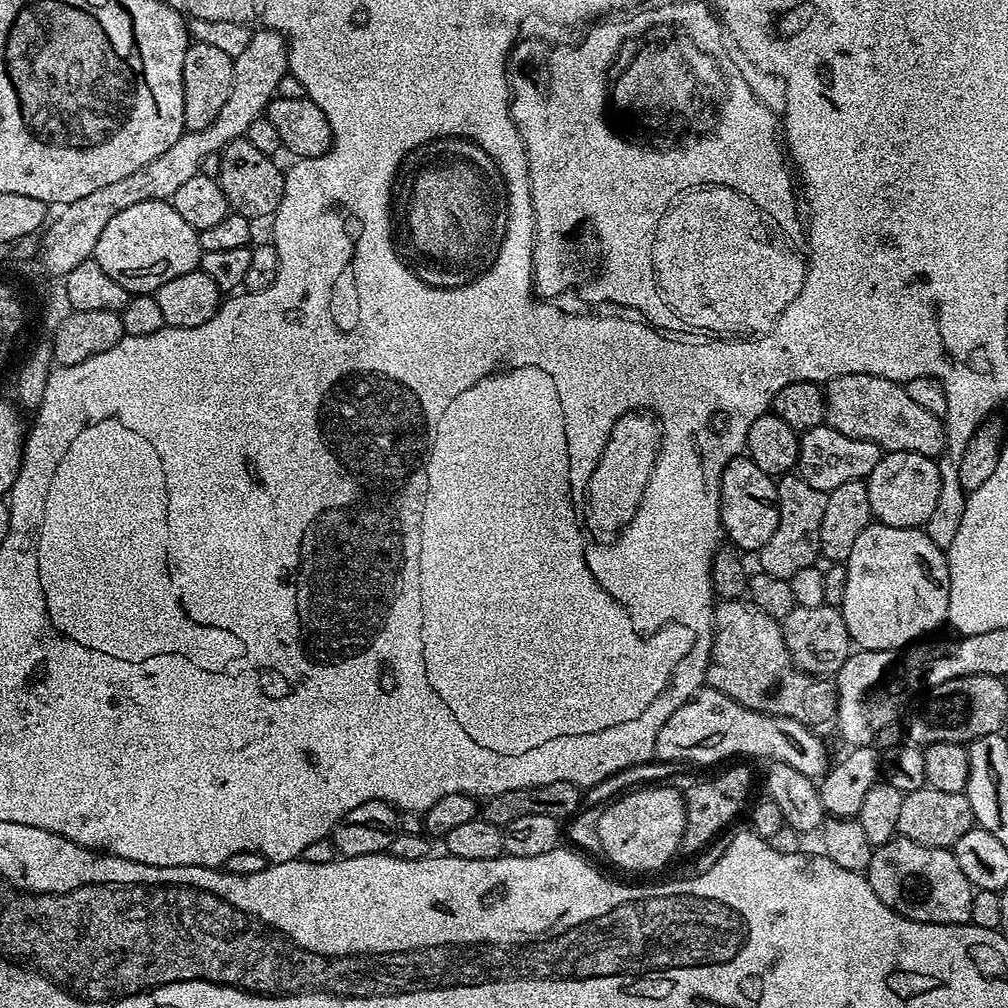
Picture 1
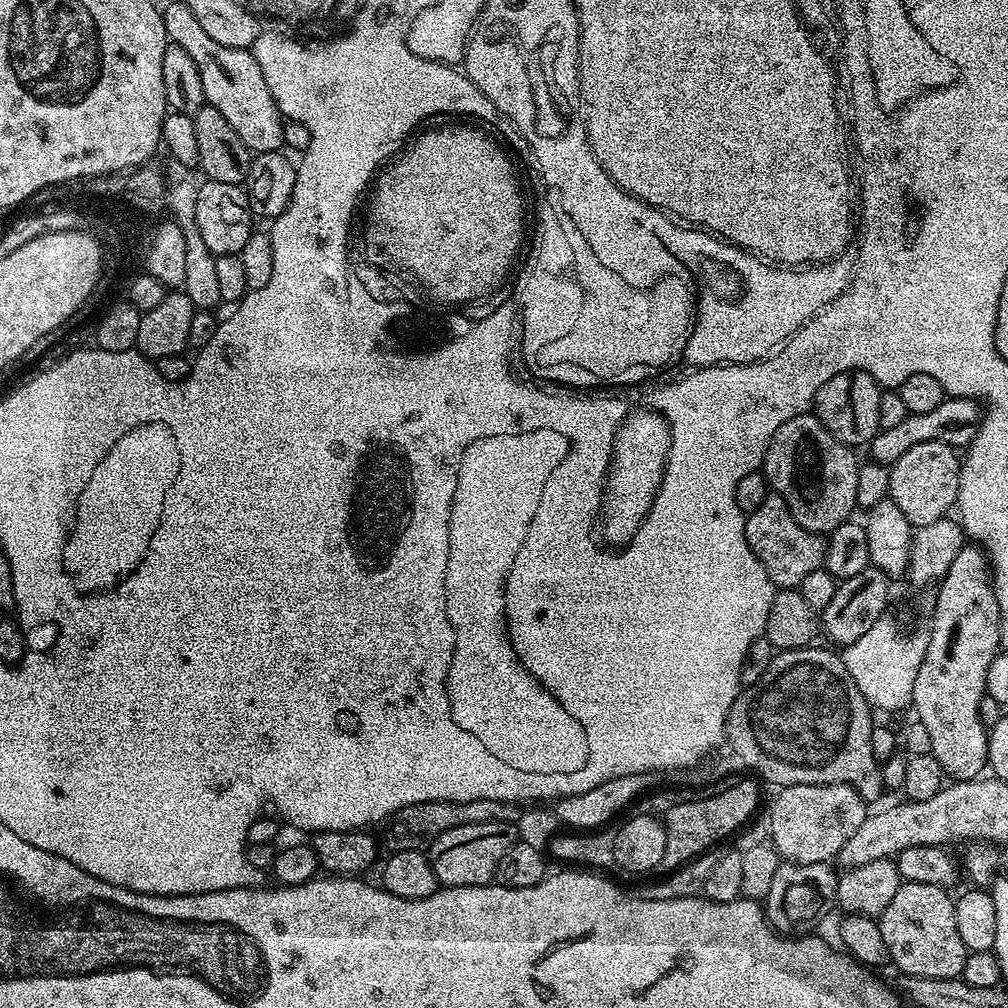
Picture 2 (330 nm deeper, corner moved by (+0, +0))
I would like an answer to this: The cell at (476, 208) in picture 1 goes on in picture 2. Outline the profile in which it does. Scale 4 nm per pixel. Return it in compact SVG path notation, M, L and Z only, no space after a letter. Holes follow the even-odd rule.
M448 118L443 122L445 124L440 124L437 128L426 129L421 136L413 135L407 141L408 149L404 153L401 151L375 177L370 188L372 201L368 204L368 217L362 220L362 227L368 232L368 256L372 256L376 264L384 264L388 272L394 273L394 278L404 287L407 296L424 296L424 300L456 300L462 306L468 306L471 300L486 299L491 292L496 292L503 286L504 279L509 279L513 271L512 264L521 255L520 243L524 240L524 196L520 193L520 180L516 177L516 168L512 165L511 158L482 129L475 128L480 126L460 118Z

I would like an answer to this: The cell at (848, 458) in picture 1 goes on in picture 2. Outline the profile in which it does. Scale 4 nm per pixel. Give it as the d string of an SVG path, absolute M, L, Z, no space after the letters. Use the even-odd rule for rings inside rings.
M966 396L946 398L942 406L929 410L927 414L909 414L902 418L902 422L898 422L898 426L881 428L870 445L871 459L875 463L891 466L898 462L898 458L902 458L902 454L906 454L906 450L918 446L918 442L942 442L960 450L972 443L981 423L982 408L977 401Z

